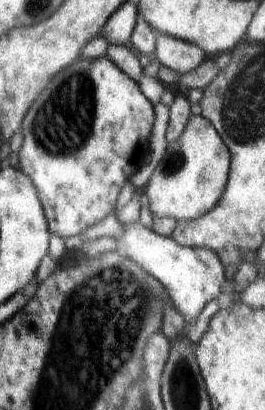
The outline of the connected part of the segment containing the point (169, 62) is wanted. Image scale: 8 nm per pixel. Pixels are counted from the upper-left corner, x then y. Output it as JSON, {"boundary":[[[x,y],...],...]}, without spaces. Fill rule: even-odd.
{"boundary":[[[162,33],[156,37],[155,54],[163,66],[180,75],[194,70],[206,58],[195,44]]]}

